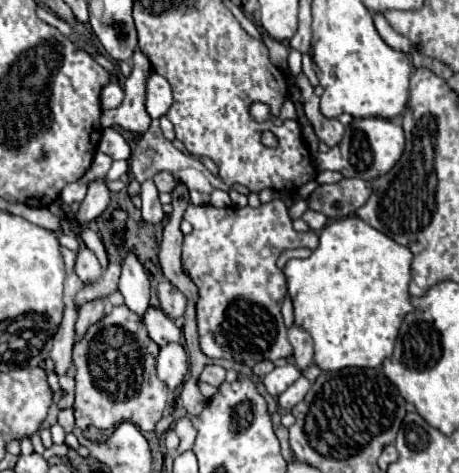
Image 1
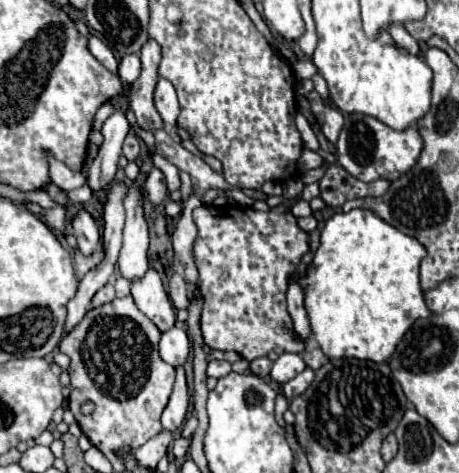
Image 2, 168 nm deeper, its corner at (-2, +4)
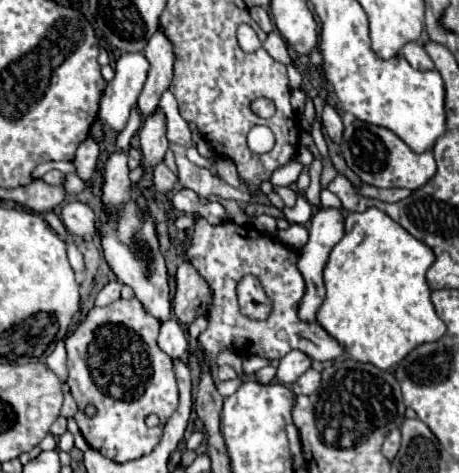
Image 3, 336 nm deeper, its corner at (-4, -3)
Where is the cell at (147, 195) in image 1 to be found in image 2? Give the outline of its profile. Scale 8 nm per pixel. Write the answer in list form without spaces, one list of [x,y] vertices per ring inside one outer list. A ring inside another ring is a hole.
[[[153,169],[145,181],[143,190],[146,197],[153,205],[159,205],[167,197],[167,185],[165,185],[165,175],[159,169]]]

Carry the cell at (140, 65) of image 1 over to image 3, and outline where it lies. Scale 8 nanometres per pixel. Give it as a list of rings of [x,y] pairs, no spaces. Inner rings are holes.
[[[155,32],[149,40],[149,44],[143,50],[145,58],[149,60],[151,68],[145,80],[145,86],[141,90],[137,108],[143,114],[143,118],[149,118],[157,110],[157,102],[161,94],[169,88],[169,82],[173,78],[173,48],[163,32]]]

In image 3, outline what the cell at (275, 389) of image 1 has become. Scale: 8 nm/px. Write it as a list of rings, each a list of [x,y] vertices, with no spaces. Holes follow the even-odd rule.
[[[291,350],[285,354],[277,366],[277,382],[291,386],[293,380],[297,380],[305,370],[311,368],[311,358],[305,356],[299,350]]]

